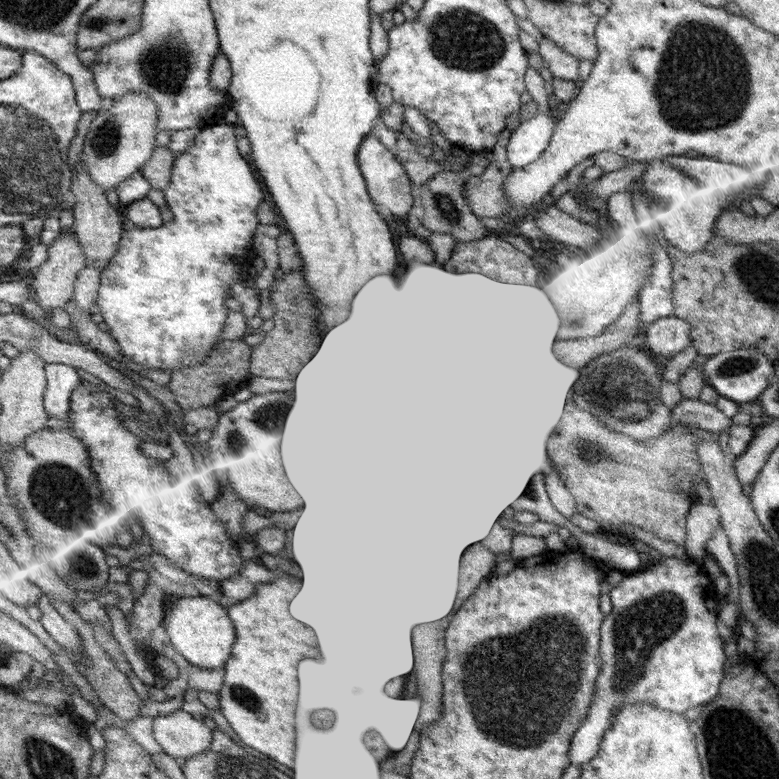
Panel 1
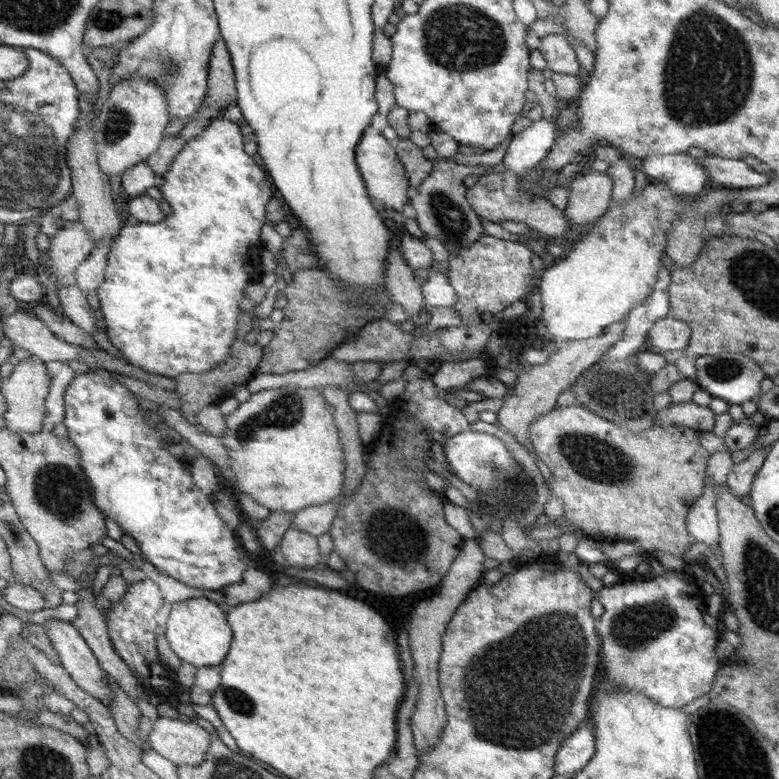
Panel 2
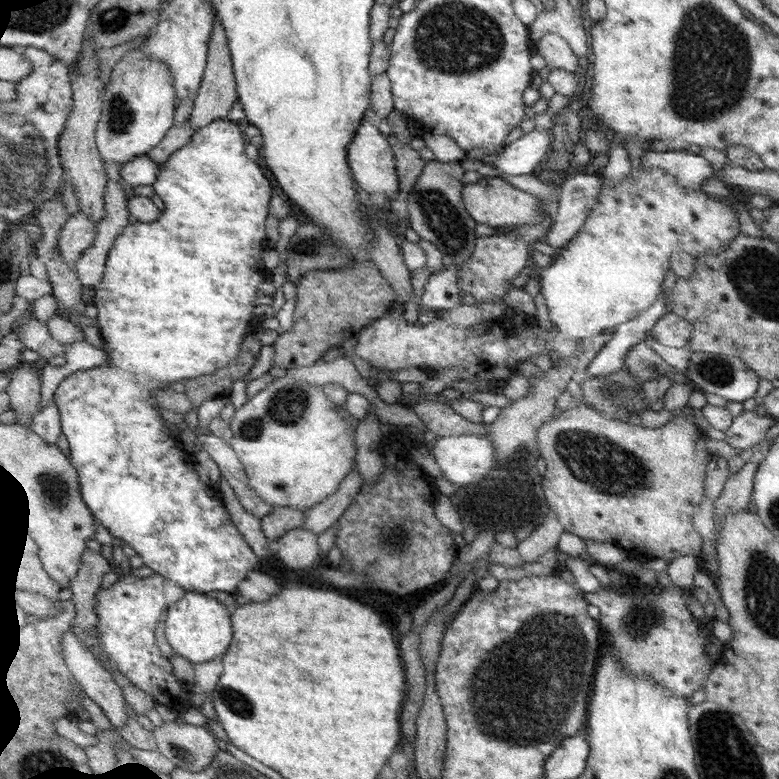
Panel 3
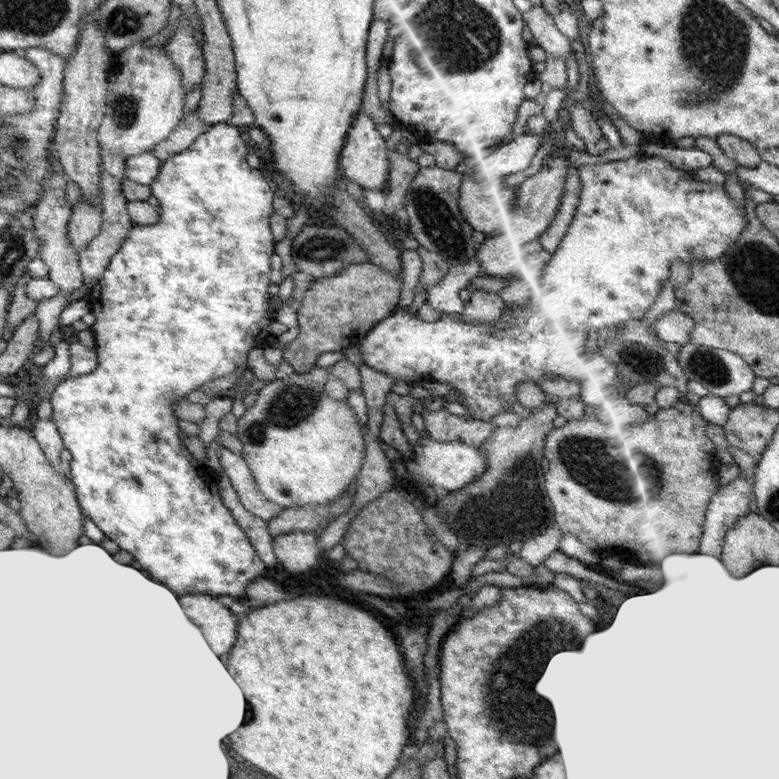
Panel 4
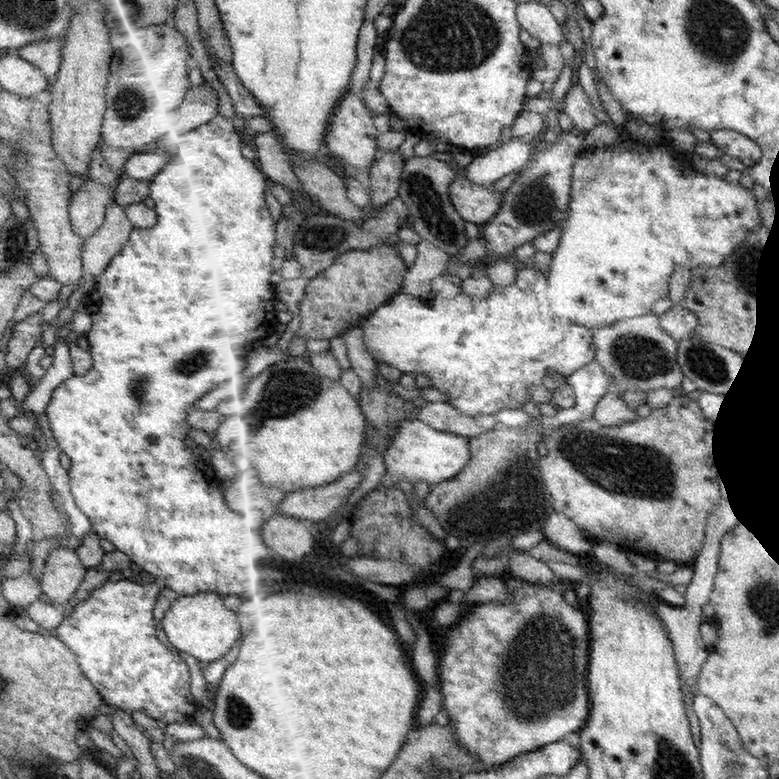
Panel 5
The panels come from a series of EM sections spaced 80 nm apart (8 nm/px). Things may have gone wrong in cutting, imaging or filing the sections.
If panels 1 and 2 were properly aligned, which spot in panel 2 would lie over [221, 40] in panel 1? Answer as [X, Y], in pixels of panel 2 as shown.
[225, 38]

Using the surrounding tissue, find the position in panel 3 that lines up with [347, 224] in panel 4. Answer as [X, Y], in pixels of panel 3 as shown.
[345, 220]

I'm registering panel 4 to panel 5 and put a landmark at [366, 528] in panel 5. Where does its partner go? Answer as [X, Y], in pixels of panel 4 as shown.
[370, 539]

